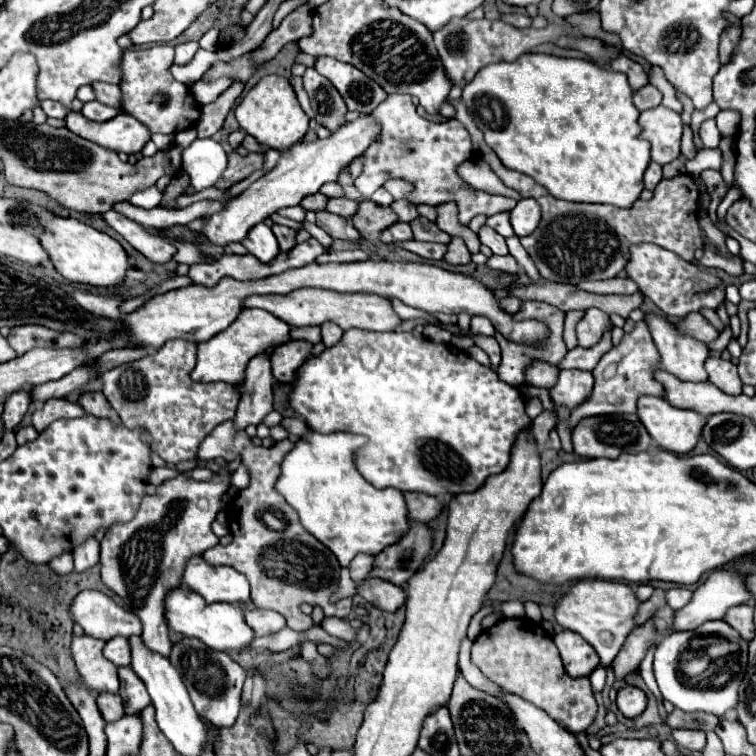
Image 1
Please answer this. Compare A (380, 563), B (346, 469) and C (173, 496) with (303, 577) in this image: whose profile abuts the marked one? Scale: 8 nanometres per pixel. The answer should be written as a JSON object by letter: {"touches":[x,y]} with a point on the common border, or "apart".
{"A":"apart","B":{"touches":[297,512]},"C":{"touches":[209,548]}}

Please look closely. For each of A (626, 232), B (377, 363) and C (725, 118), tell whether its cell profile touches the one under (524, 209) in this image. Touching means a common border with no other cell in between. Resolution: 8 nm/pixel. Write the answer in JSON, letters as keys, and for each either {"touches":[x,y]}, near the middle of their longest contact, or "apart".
{"A":{"touches":[540,215]},"B":"apart","C":"apart"}

